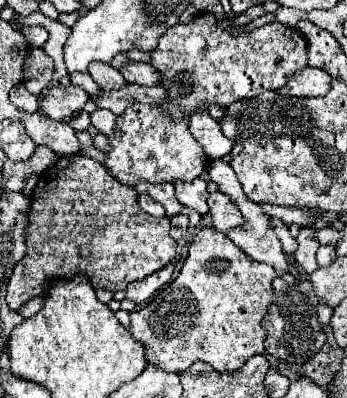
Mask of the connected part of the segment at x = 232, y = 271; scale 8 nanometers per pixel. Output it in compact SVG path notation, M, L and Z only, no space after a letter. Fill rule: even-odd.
M202 227L190 243L178 277L154 295L140 311L130 313L128 331L144 345L148 363L182 373L194 361L206 361L216 371L236 371L248 357L264 353L262 319L274 301L274 267L250 259L238 245L214 227Z

